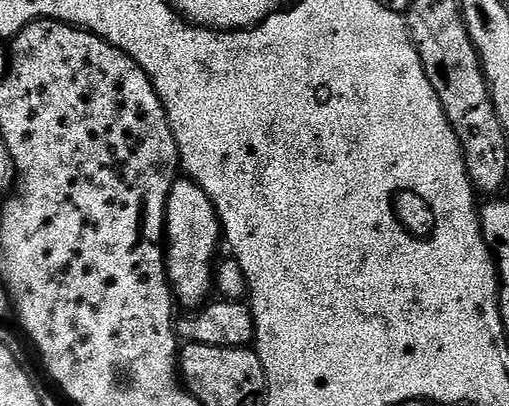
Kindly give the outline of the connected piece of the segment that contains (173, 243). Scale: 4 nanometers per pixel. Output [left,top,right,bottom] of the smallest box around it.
[165,178,221,309]

